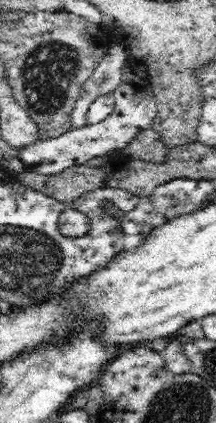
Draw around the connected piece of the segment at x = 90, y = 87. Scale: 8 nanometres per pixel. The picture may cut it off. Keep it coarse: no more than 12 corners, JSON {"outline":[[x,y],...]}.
{"outline":[[112,44],[84,82],[71,128],[86,125],[89,106],[121,85],[131,54]]}

